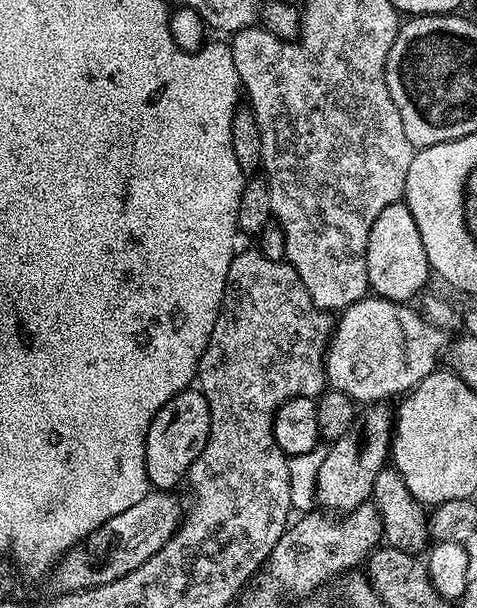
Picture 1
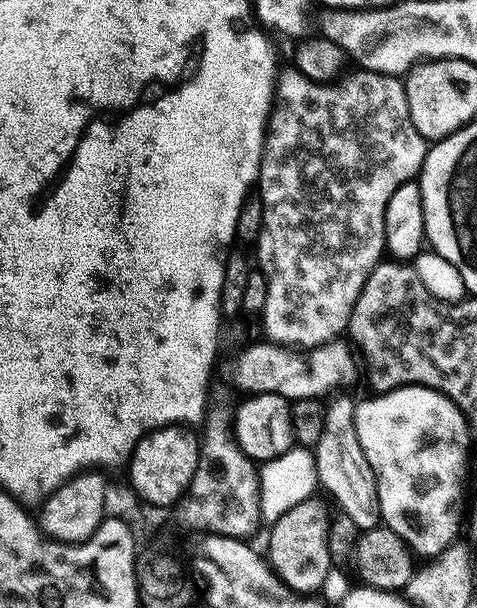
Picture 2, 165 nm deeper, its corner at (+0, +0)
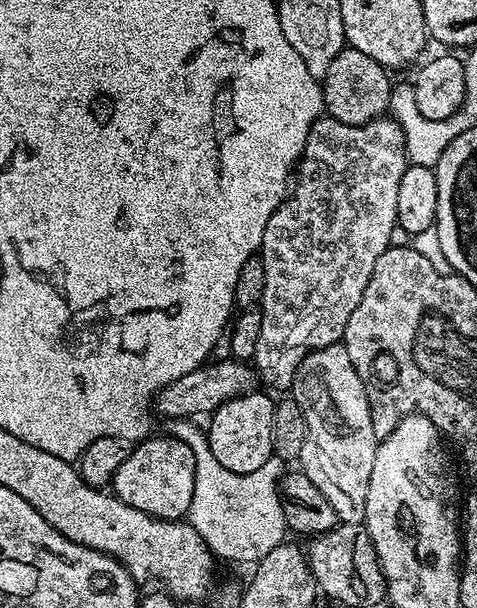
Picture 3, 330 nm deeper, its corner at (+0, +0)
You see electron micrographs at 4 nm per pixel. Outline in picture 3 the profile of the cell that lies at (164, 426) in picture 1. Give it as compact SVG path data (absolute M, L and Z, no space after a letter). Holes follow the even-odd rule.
M155 436L145 438L133 447L126 462L118 466L110 485L111 491L126 502L126 506L134 506L134 510L142 510L156 520L184 520L194 498L193 445L172 436Z

